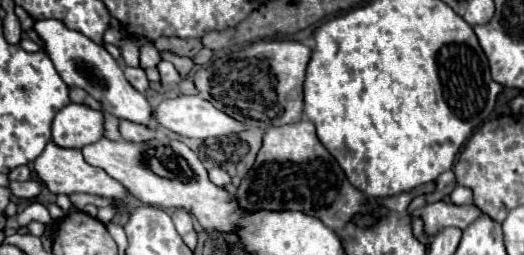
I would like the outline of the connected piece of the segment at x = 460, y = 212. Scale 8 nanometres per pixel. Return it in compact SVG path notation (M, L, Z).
M437 200L433 204L425 204L423 208L411 212L413 218L421 218L425 226L427 236L435 236L443 228L457 226L457 228L467 228L481 212L475 206L455 206L451 202Z

